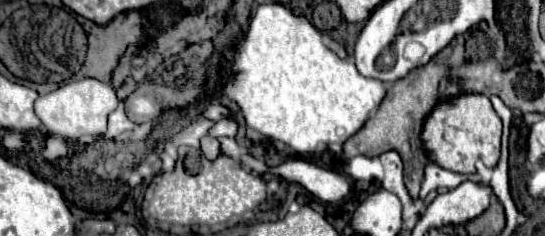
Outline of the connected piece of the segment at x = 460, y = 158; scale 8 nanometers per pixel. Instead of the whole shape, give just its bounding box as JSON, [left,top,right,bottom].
[422,94,502,172]

